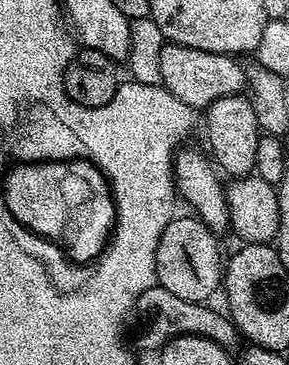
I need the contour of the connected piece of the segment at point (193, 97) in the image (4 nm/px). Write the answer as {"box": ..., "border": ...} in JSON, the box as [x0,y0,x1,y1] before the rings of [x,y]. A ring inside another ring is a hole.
{"box":[160,42,247,108],"border":[[[174,42],[166,44],[160,52],[161,86],[172,92],[176,100],[184,100],[184,104],[195,108],[205,108],[224,96],[243,93],[247,89],[243,67],[235,55],[197,50]]]}

